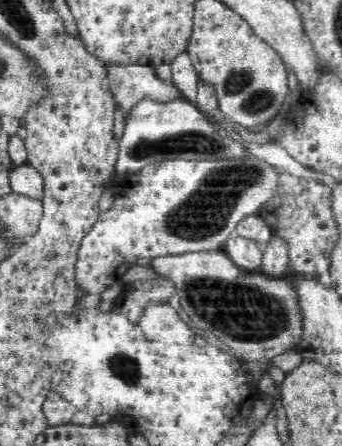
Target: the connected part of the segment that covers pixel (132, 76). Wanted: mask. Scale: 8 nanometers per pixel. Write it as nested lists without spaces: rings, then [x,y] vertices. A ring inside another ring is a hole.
[[[105,64],[105,69],[111,83],[112,97],[125,120],[142,100],[165,104],[183,99],[178,86],[171,79],[159,78],[153,66]]]

